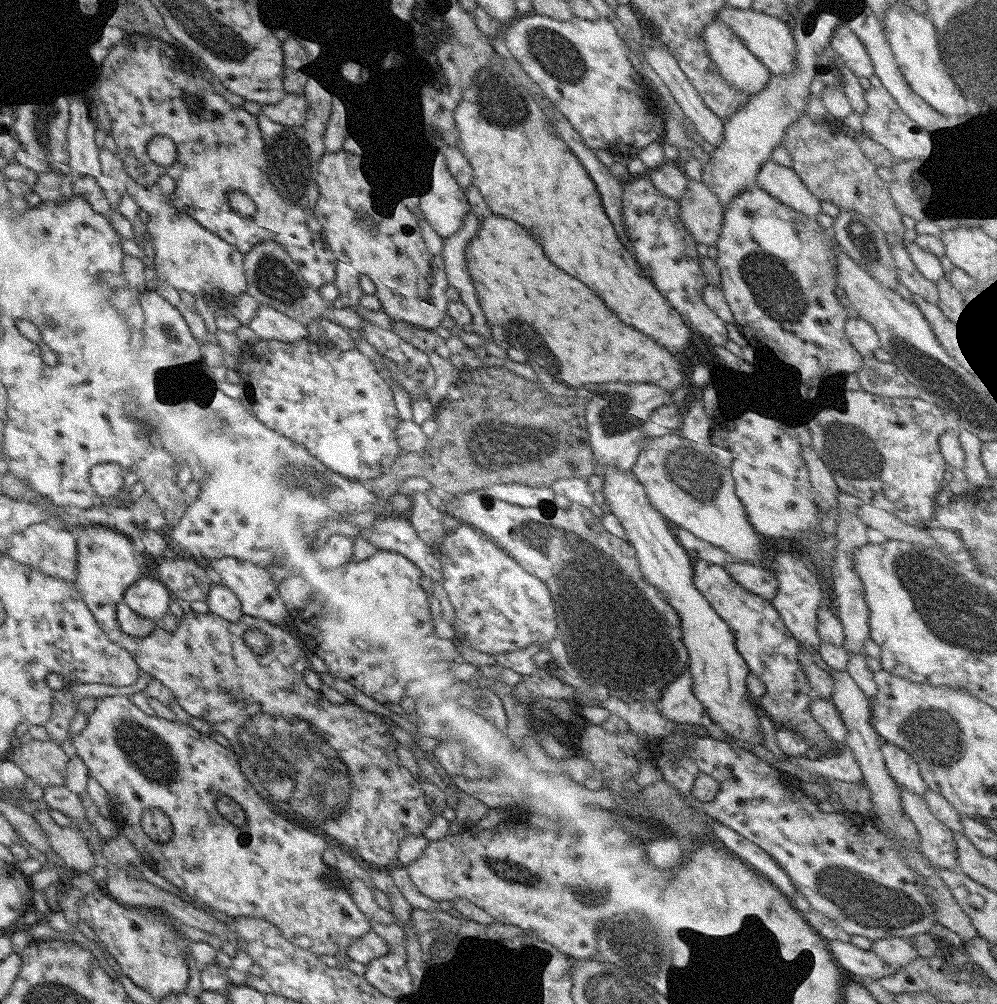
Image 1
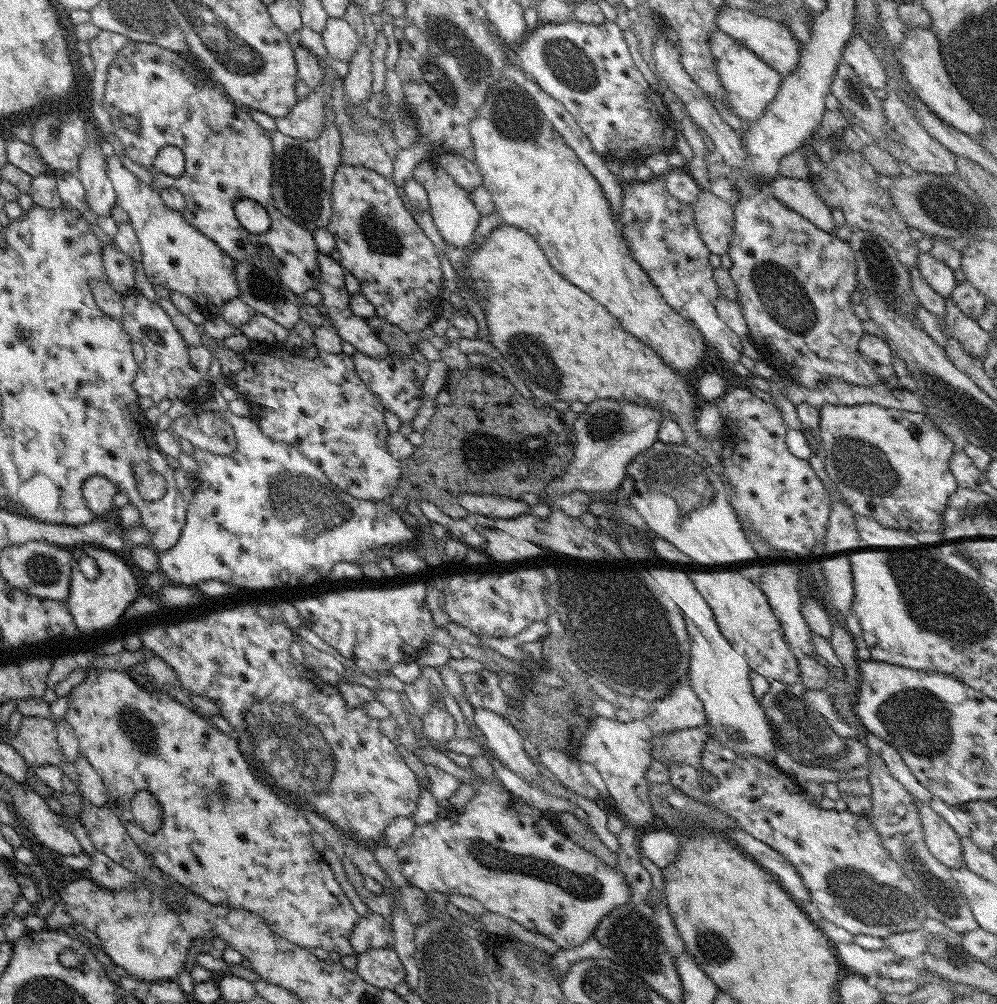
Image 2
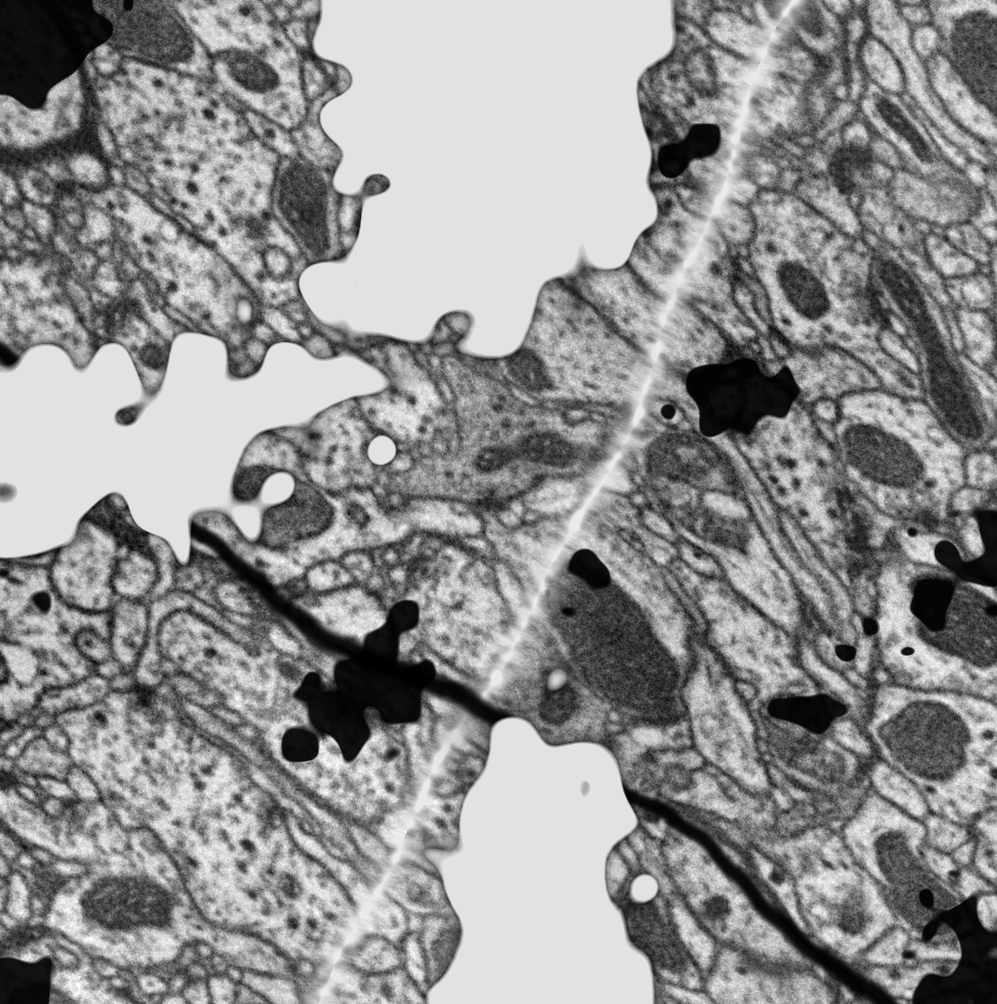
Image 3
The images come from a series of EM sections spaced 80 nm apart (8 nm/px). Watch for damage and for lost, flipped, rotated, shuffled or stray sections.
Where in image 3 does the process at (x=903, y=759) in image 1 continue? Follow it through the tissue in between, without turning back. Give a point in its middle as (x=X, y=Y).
(x=890, y=784)

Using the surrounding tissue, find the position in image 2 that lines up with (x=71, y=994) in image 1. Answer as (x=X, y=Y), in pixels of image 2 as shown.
(x=63, y=986)

